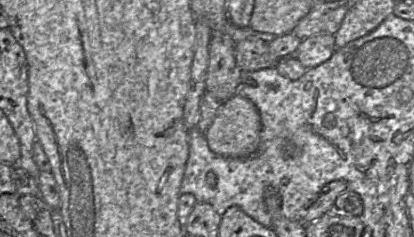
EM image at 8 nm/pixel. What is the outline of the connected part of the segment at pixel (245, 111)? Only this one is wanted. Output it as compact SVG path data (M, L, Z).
M236 93L222 103L205 135L209 148L216 154L228 158L248 158L259 147L261 118L255 104Z

